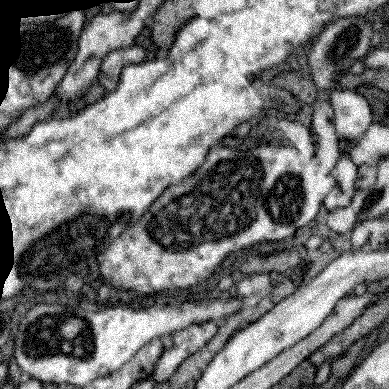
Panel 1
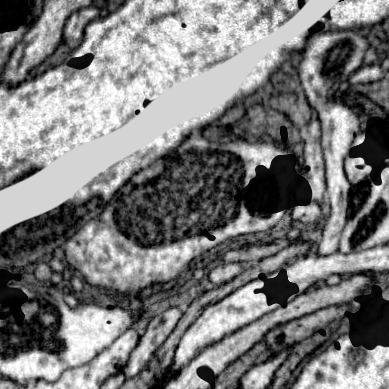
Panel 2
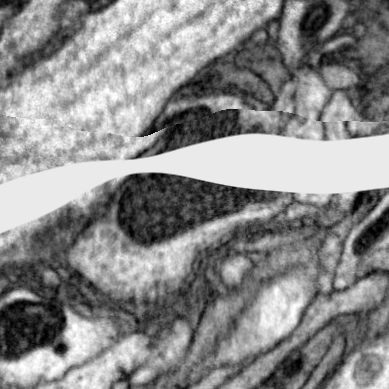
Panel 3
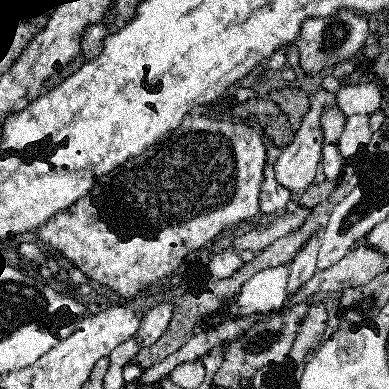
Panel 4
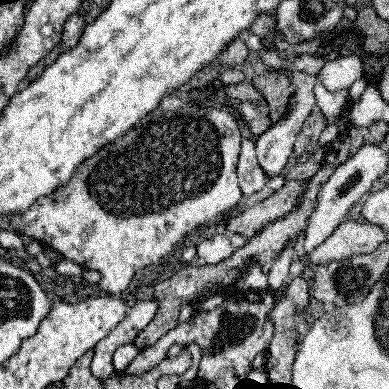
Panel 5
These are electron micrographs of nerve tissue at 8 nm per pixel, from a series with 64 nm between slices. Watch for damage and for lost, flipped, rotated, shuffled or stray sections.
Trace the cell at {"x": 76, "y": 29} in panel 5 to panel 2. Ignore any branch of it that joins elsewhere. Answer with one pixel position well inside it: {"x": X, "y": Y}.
{"x": 75, "y": 27}

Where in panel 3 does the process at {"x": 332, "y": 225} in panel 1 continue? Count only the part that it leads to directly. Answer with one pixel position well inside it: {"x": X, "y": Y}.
{"x": 296, "y": 210}

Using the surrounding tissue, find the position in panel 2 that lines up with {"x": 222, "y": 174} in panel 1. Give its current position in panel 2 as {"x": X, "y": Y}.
{"x": 196, "y": 165}

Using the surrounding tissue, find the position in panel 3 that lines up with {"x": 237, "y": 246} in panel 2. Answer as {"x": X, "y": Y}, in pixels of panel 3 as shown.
{"x": 240, "y": 233}

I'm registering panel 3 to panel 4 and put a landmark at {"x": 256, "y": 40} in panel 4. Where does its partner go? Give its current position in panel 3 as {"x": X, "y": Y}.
{"x": 238, "y": 16}

